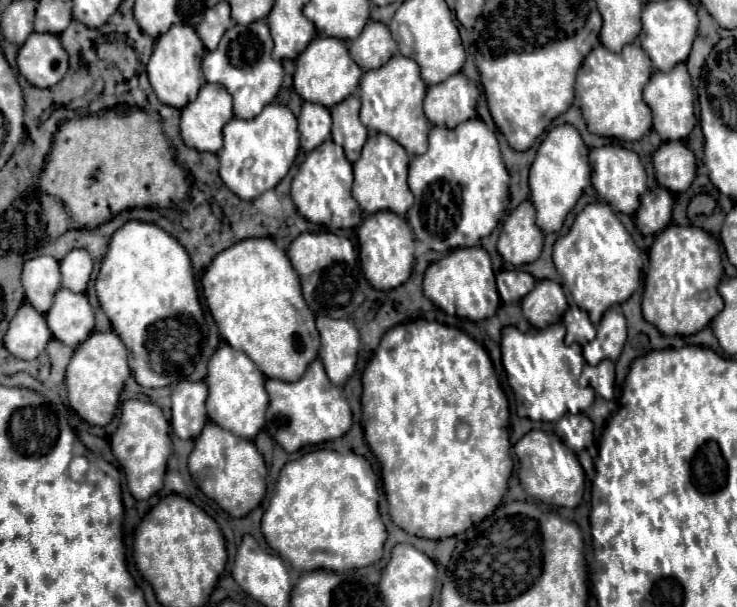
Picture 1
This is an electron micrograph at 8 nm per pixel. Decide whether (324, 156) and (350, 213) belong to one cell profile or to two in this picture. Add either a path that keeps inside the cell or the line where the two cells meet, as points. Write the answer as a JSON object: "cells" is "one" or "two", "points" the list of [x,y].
{"cells":"one","points":[[343,211]]}

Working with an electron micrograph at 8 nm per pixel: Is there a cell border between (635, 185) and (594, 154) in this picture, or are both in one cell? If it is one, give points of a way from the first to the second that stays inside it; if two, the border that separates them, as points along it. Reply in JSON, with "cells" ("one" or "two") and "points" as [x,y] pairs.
{"cells":"one","points":[[624,176],[616,160]]}

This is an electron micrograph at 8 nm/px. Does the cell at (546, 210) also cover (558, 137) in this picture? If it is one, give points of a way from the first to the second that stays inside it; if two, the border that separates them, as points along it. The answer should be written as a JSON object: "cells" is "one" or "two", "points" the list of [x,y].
{"cells":"one","points":[[565,167]]}

